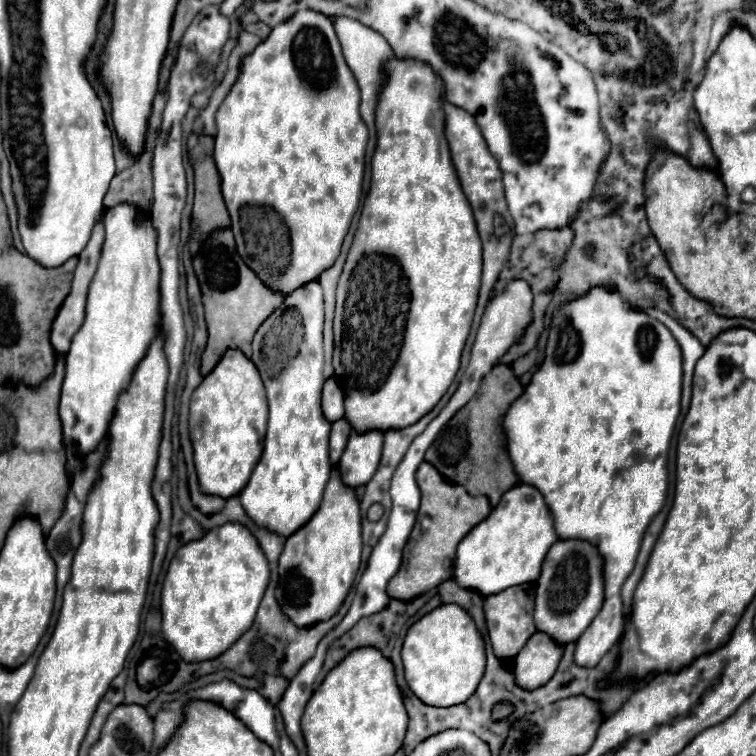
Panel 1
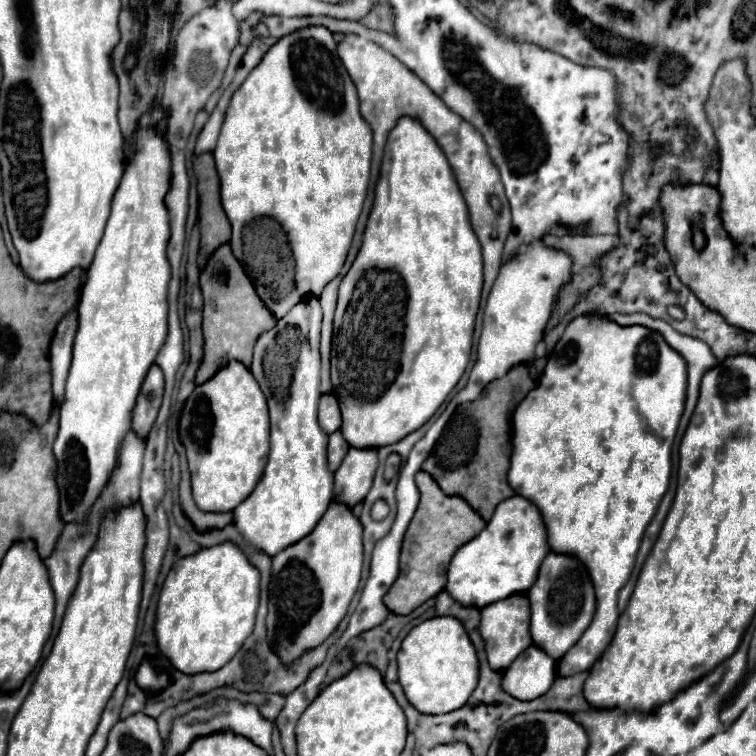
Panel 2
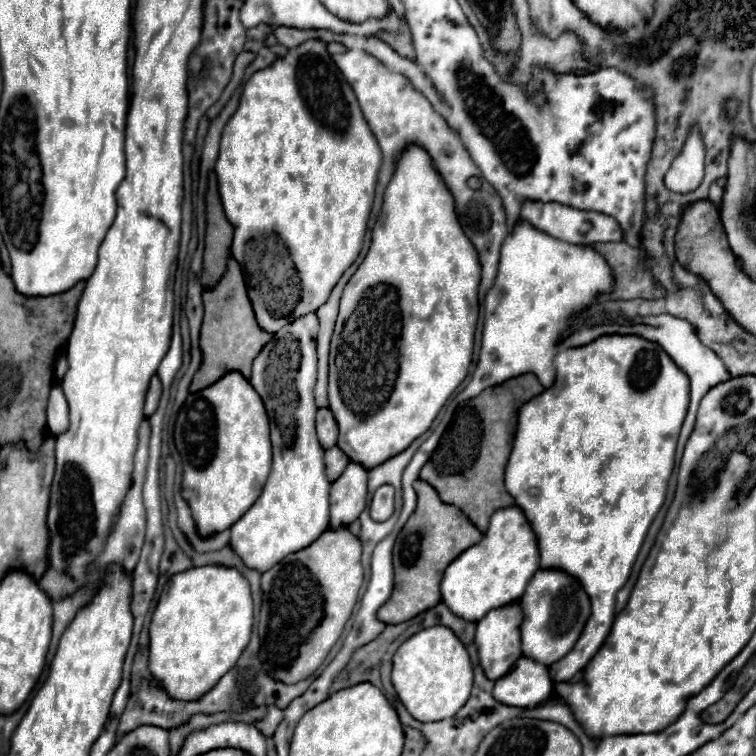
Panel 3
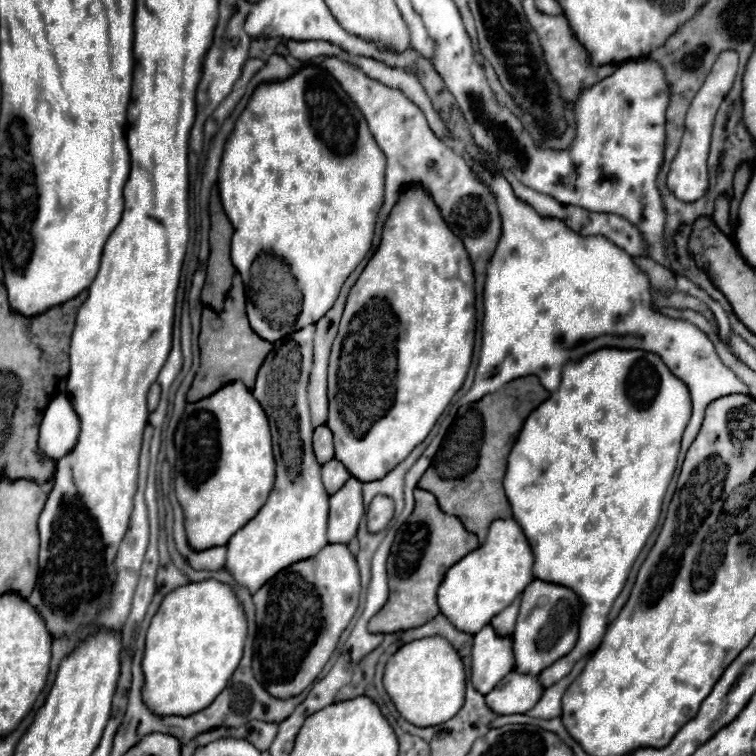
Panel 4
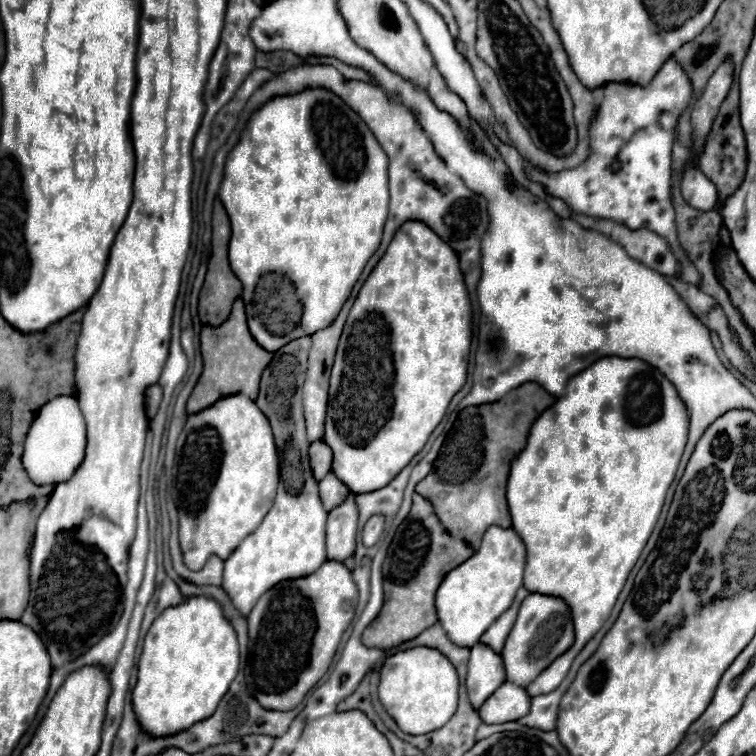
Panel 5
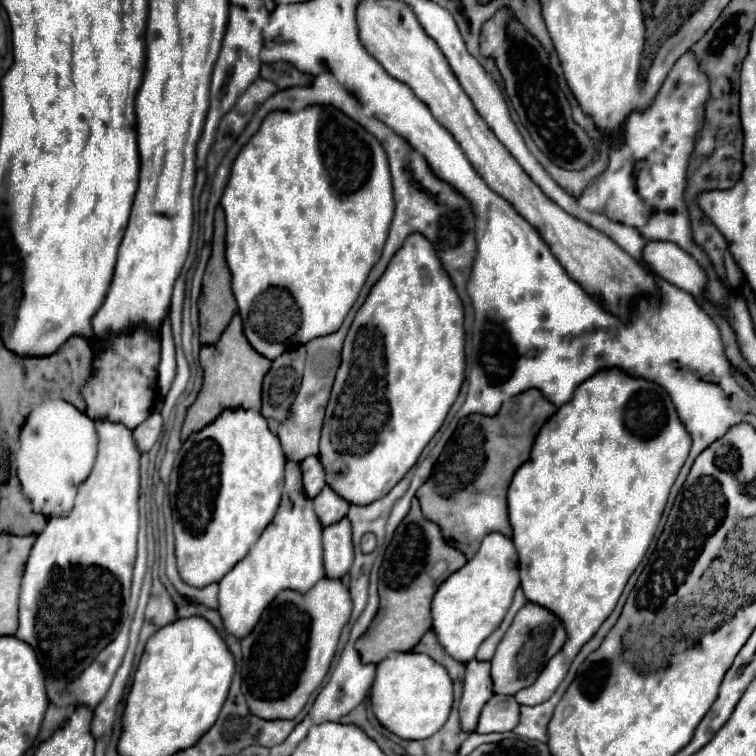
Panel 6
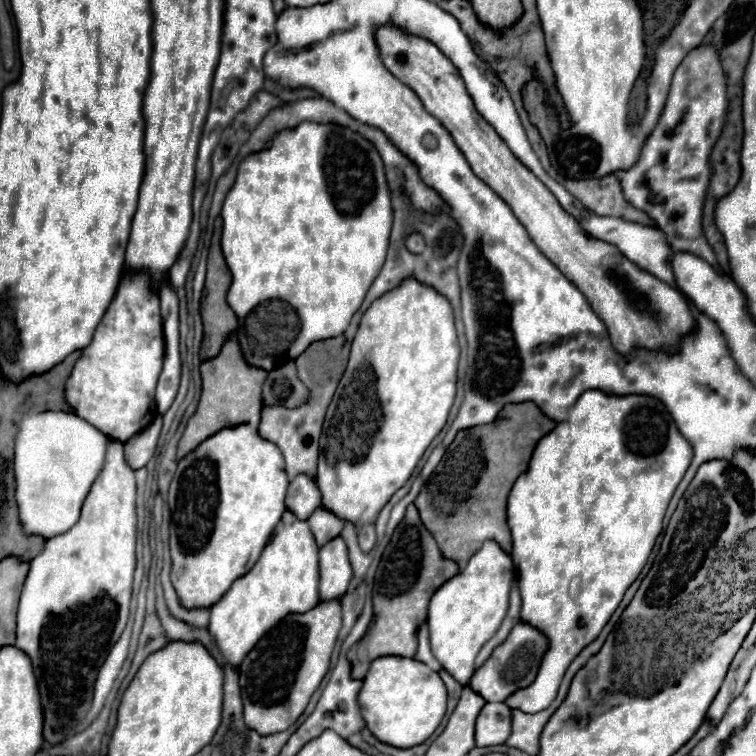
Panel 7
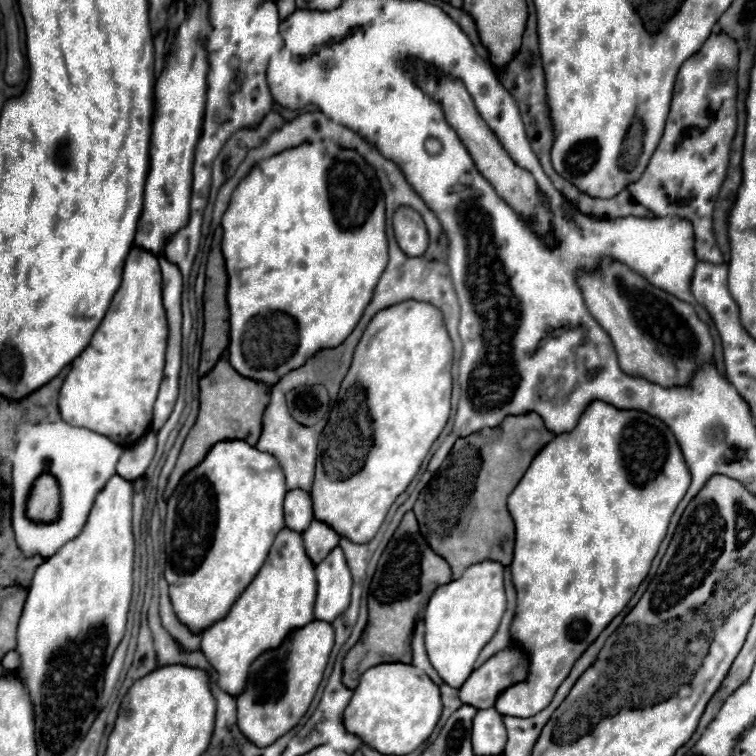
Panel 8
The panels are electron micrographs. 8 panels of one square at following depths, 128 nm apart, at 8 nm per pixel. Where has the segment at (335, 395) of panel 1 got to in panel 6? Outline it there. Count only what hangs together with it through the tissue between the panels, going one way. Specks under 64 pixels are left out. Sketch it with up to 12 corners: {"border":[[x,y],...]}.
{"border":[[320,456],[302,462],[302,482],[310,498],[326,486]]}

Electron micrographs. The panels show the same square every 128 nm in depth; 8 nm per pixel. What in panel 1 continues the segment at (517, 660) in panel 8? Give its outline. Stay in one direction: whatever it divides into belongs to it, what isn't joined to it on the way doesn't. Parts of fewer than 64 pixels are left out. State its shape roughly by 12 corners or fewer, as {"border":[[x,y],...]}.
{"border":[[558,540],[536,580],[534,620],[562,644],[604,604],[600,552]]}

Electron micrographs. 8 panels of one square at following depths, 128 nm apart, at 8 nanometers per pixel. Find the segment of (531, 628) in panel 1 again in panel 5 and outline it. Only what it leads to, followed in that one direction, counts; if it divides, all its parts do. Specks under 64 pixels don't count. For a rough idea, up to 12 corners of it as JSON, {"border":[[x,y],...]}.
{"border":[[476,642],[466,690],[480,708],[504,680],[502,656]]}

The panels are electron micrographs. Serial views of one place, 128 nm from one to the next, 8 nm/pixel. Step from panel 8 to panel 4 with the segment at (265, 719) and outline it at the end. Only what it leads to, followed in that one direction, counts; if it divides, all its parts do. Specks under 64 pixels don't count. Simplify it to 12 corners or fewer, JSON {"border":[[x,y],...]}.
{"border":[[346,544],[254,594],[254,668],[272,696],[316,680],[354,616]]}

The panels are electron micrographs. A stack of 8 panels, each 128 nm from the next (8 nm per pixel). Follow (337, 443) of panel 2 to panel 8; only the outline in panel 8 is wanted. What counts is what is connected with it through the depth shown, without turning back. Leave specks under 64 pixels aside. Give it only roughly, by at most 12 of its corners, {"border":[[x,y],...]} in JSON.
{"border":[[320,520],[304,530],[316,564],[338,546],[338,532]]}

